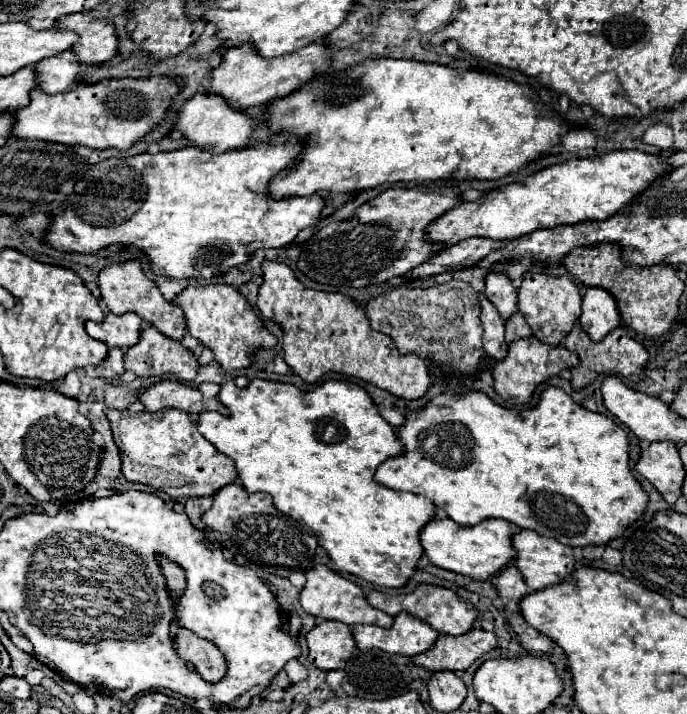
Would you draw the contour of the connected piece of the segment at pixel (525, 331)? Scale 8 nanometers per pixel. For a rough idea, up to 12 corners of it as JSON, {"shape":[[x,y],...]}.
{"shape":[[520,313],[506,321],[506,341],[530,337],[530,327]]}

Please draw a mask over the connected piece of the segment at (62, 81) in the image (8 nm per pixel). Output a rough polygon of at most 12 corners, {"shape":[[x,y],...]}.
{"shape":[[72,51],[38,61],[38,87],[54,95],[78,85]]}

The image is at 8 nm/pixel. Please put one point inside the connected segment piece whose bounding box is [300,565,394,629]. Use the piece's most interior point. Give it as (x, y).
(328, 595)

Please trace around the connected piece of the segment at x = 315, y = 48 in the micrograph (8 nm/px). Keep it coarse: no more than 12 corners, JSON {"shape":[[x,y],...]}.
{"shape":[[322,43],[272,59],[228,47],[206,93],[240,111],[328,67]]}

